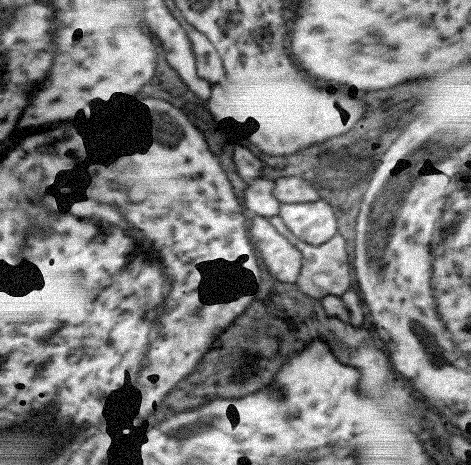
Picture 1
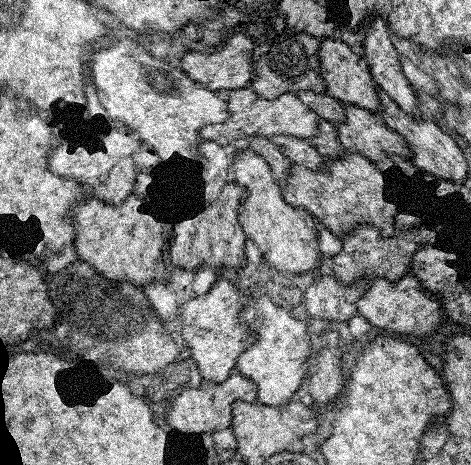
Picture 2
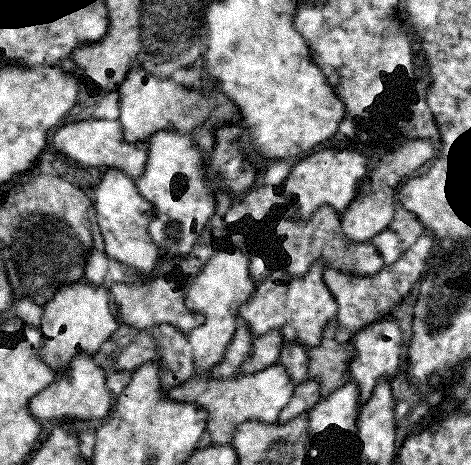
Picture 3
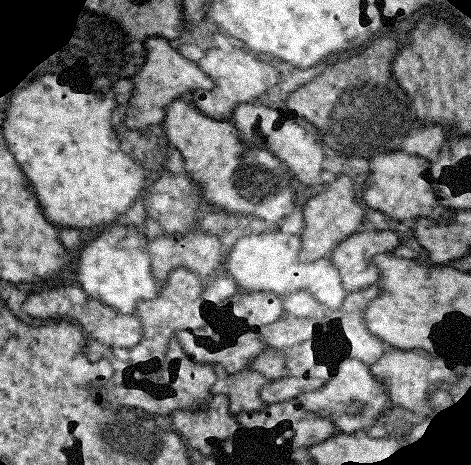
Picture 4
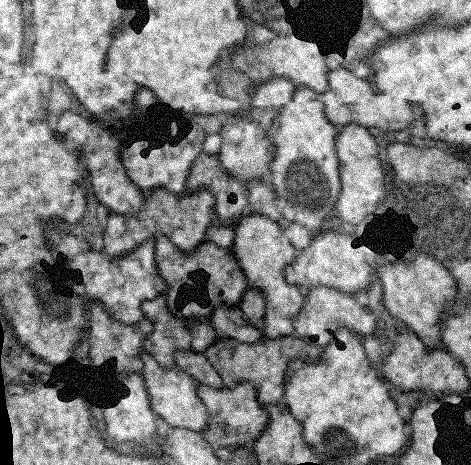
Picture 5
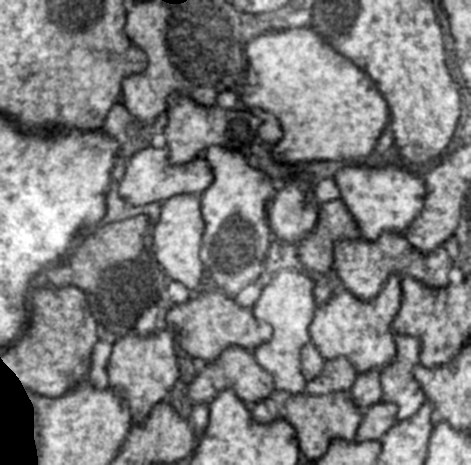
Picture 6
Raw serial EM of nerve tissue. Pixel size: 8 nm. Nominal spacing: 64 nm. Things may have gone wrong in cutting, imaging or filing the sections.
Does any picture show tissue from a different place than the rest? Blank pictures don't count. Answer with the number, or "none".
1

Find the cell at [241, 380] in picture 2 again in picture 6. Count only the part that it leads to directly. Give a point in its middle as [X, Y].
[150, 180]

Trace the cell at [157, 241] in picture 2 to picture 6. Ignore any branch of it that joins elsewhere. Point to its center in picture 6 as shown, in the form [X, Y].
[143, 369]

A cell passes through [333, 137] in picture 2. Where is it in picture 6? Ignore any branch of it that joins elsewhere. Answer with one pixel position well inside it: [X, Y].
[367, 389]

